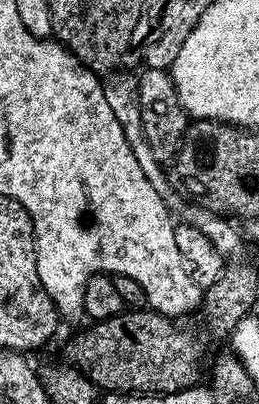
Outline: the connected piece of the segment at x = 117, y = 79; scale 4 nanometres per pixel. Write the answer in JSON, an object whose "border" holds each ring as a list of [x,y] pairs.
{"border":[[[125,68],[114,69],[104,75],[103,85],[107,96],[107,105],[110,106],[115,120],[119,120],[119,128],[123,128],[123,136],[127,136],[127,144],[131,144],[131,152],[135,152],[135,160],[139,160],[139,168],[143,168],[143,176],[147,176],[147,180],[151,180],[151,188],[155,188],[155,192],[159,192],[159,196],[165,201],[165,207],[169,210],[170,215],[176,216],[186,226],[199,228],[199,232],[203,232],[203,236],[207,236],[207,240],[211,240],[211,244],[215,244],[215,248],[222,256],[239,253],[241,242],[243,243],[242,231],[238,227],[236,230],[229,223],[232,221],[228,217],[198,206],[192,200],[186,200],[180,189],[171,181],[166,167],[165,170],[161,167],[164,166],[162,159],[157,158],[155,152],[151,152],[151,144],[147,144],[147,136],[143,136],[143,116],[139,113],[139,96],[137,95],[137,74],[133,72],[128,74],[127,71],[128,69]]]}

